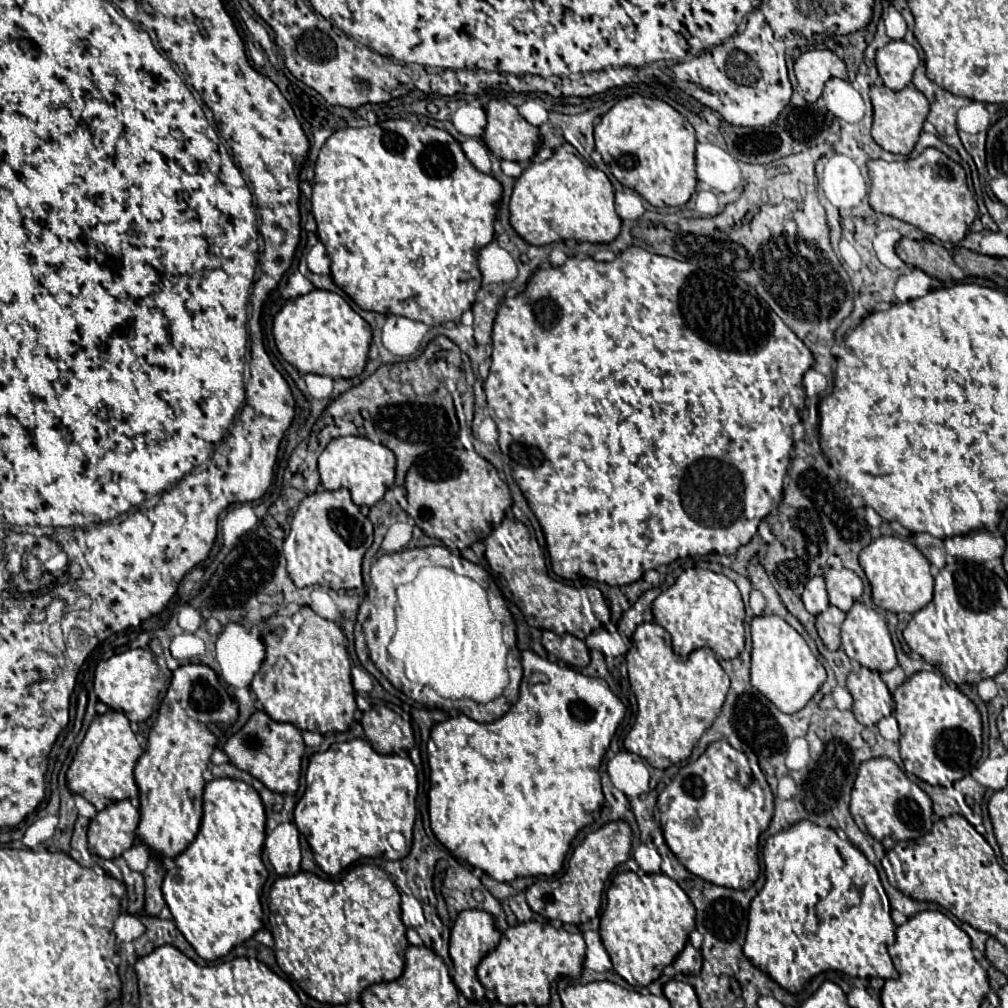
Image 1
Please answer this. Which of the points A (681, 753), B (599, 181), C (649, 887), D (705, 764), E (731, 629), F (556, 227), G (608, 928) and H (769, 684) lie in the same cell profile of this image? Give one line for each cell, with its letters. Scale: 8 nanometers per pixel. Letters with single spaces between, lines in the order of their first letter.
A
B F
C G
D
E
H

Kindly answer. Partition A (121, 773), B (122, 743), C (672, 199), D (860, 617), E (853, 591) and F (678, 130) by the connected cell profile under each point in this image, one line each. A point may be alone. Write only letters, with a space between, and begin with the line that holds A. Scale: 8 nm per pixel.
A B
C F
D
E

